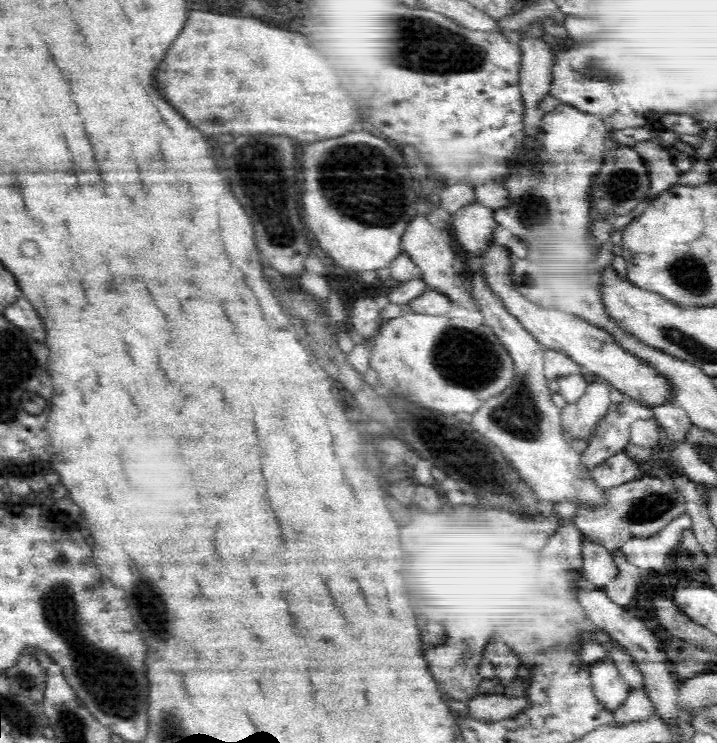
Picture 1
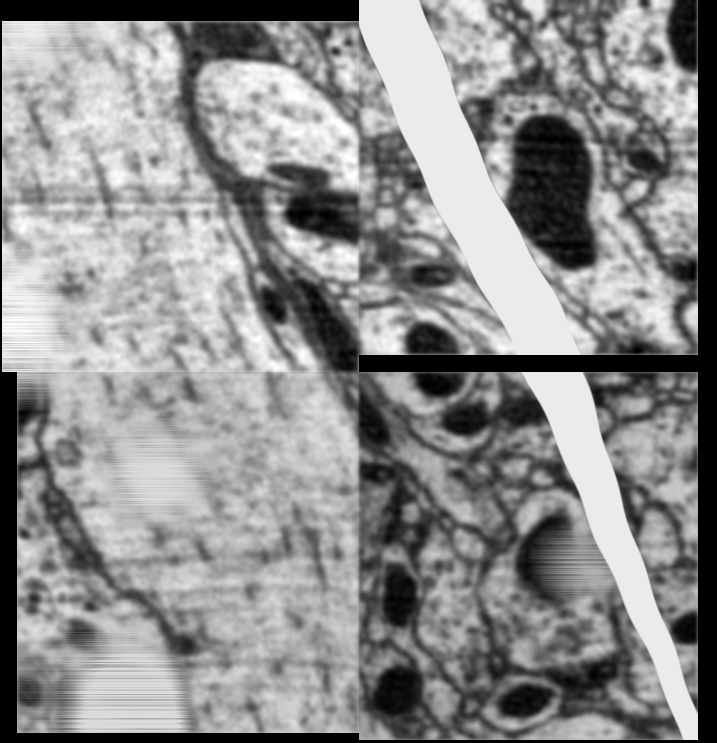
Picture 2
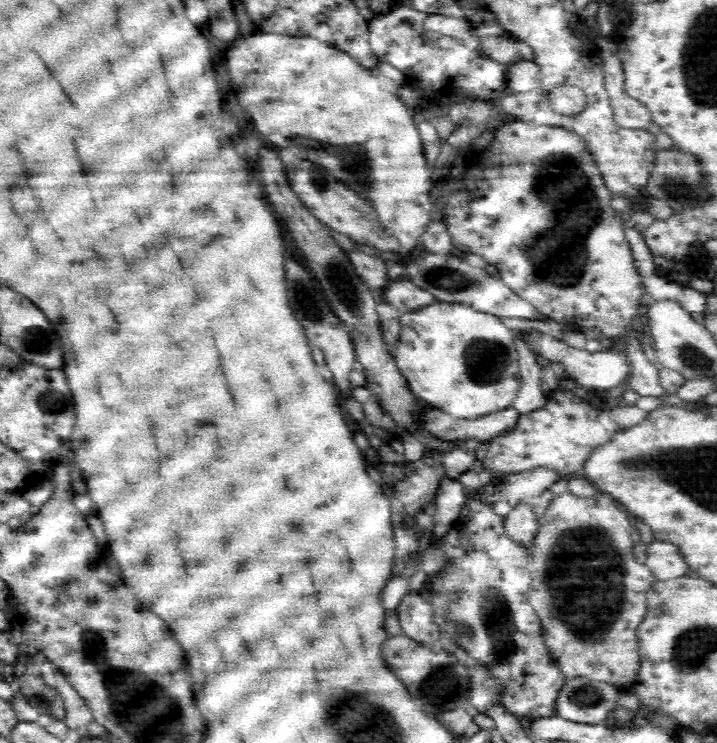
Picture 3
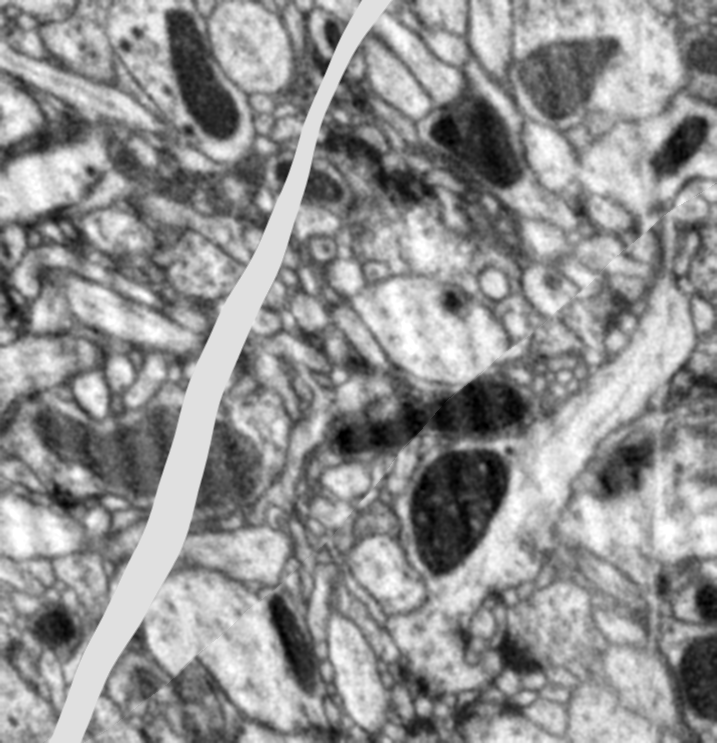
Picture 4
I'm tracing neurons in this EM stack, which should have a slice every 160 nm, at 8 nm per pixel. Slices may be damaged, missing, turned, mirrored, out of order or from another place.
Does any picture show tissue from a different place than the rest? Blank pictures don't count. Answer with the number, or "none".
4

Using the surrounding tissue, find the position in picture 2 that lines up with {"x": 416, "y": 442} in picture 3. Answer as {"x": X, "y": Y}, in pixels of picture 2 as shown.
{"x": 381, "y": 445}

